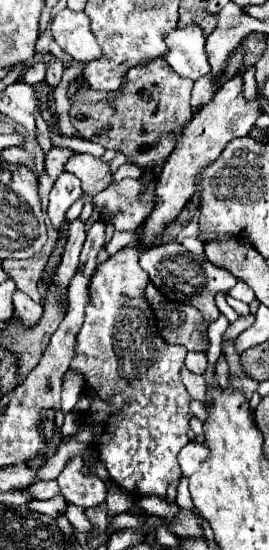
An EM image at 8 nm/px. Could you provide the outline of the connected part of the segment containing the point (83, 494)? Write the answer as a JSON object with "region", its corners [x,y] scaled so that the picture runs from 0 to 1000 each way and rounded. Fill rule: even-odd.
{"region":[[[301,827],[264,831],[257,842],[242,845],[242,853],[227,856],[227,864],[212,867],[212,878],[227,885],[234,904],[257,915],[279,915],[279,918],[323,925],[323,922],[383,915],[398,889],[390,889],[390,878],[368,867],[309,864],[301,860],[309,845],[316,842],[309,842]]]}

